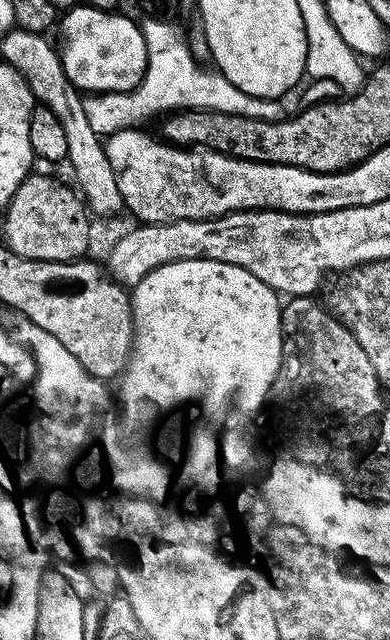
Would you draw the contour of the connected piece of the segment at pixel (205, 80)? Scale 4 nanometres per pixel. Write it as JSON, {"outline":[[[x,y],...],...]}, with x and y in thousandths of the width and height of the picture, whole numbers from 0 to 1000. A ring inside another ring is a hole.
{"outline":[[[369,31],[359,38],[379,83],[374,117],[338,144],[287,144],[223,153],[208,177],[221,183],[236,205],[254,214],[277,214],[292,205],[328,203],[354,197],[356,189],[446,172],[556,172],[590,180],[644,181],[708,191],[721,177],[713,156],[649,153],[605,139],[564,113],[521,111],[495,91],[472,63],[421,31]]]}

